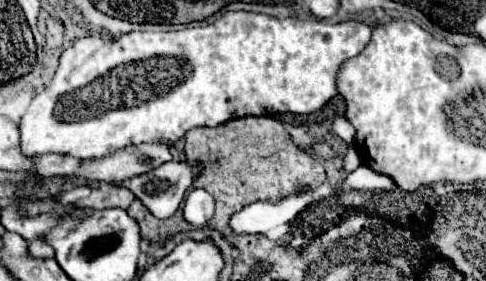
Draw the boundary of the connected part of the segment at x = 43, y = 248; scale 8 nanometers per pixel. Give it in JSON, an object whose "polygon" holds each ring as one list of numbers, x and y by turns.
{"polygon":[[33,241,31,247,29,247,29,253,31,253,33,257,39,257,39,259,53,257,53,249,51,249,45,241]]}

